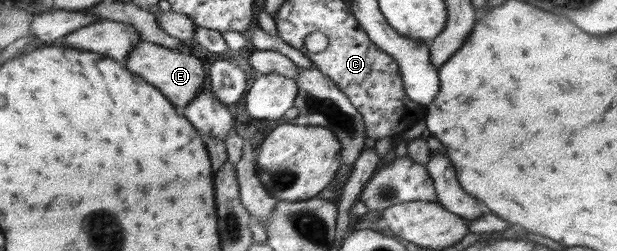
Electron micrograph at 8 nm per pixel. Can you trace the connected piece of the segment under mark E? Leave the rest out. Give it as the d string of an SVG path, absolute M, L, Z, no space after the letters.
M143 41L126 57L123 64L128 71L142 76L158 88L180 111L183 111L192 99L196 99L205 87L206 73L199 58L161 45Z

